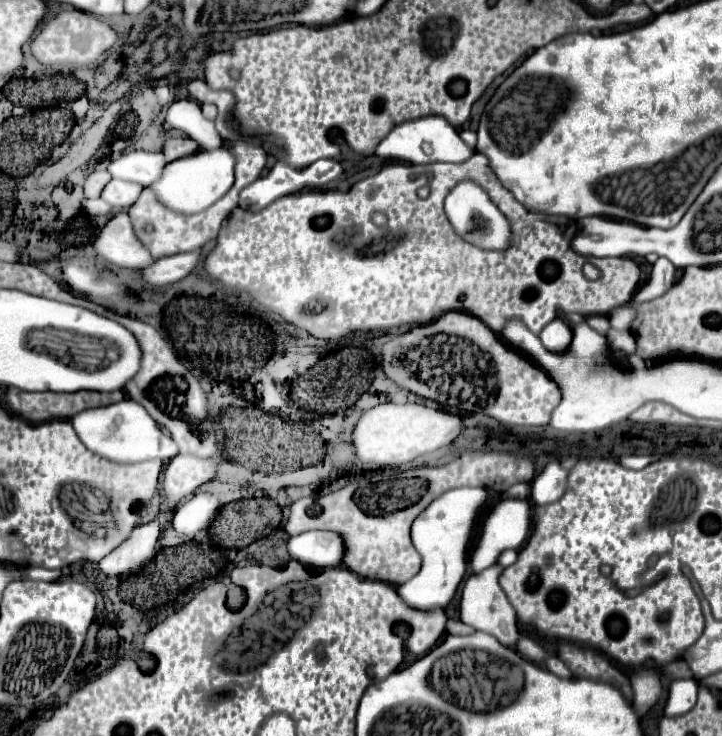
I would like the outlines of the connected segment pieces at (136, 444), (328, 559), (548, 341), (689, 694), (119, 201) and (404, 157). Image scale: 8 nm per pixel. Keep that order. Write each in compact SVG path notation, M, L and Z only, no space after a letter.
M130 397L122 399L120 403L108 405L108 407L98 407L98 409L88 409L84 413L78 413L76 417L70 419L80 441L94 453L98 453L104 459L116 461L116 463L140 463L146 459L172 459L178 453L178 447L170 437L166 437L156 421L148 415L148 411L132 401Z
M312 531L302 533L300 537L292 537L288 541L288 553L292 559L304 565L336 567L344 555L344 545L340 545L340 537L336 537L336 533Z
M556 319L552 323L548 323L542 331L540 331L540 341L542 345L552 351L552 353L562 353L564 349L568 349L570 341L572 341L572 327L570 323Z
M676 679L676 681L672 681L664 713L676 717L676 715L680 716L691 710L696 705L698 686L696 679Z
M112 179L104 191L102 191L102 199L108 201L110 205L118 207L118 209L124 209L124 207L130 207L136 203L136 199L140 197L142 193L142 185L138 183L130 183L130 181L122 181L122 179Z
M424 117L410 123L402 123L394 127L374 149L376 157L382 159L398 159L406 163L434 163L434 161L446 161L446 163L464 163L474 155L474 149L468 147L460 137L458 131L452 129L442 117Z

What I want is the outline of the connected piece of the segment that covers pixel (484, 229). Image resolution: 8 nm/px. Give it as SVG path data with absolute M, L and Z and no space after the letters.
M462 181L458 183L446 197L444 203L446 215L452 223L452 227L456 229L458 235L462 235L466 241L482 247L482 249L496 249L496 251L504 251L510 245L510 225L506 221L506 217L494 207L494 203L490 201L490 197L484 193L484 189L472 181Z

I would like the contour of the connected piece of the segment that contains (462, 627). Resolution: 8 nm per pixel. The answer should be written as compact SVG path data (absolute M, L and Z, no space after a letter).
M448 619L446 630L448 633L453 635L467 635L473 632L473 628L462 623L461 621L454 621Z

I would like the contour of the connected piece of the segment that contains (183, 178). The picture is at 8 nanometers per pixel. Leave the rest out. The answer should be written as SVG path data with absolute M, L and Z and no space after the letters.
M218 147L212 151L198 151L194 155L176 159L166 165L164 177L152 185L154 193L168 205L180 213L198 213L208 209L214 201L218 201L234 183L234 165L236 157L226 147Z

